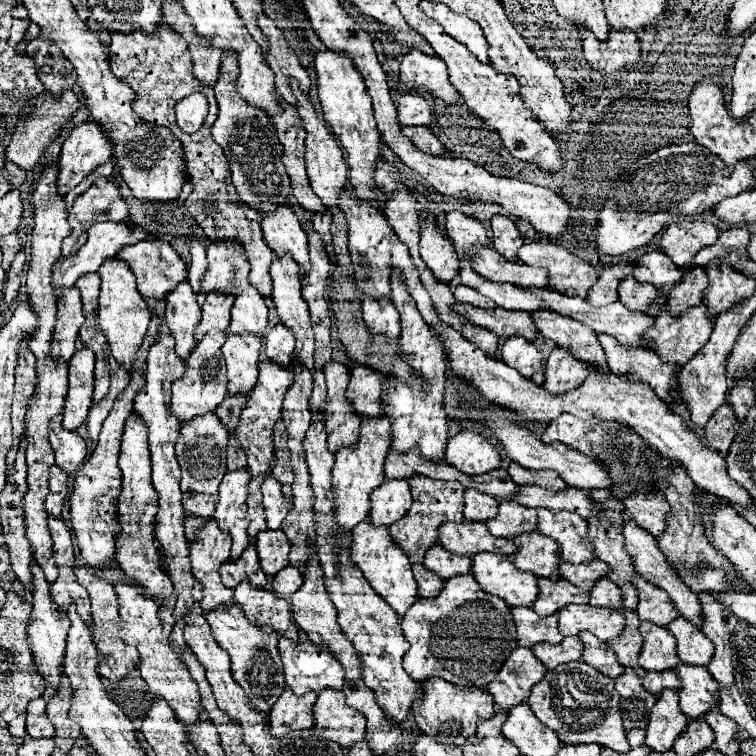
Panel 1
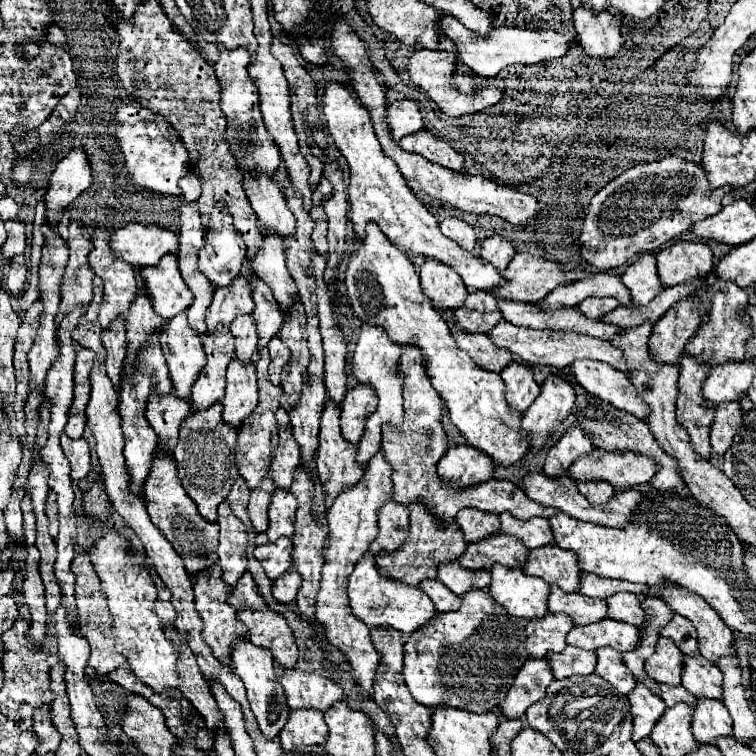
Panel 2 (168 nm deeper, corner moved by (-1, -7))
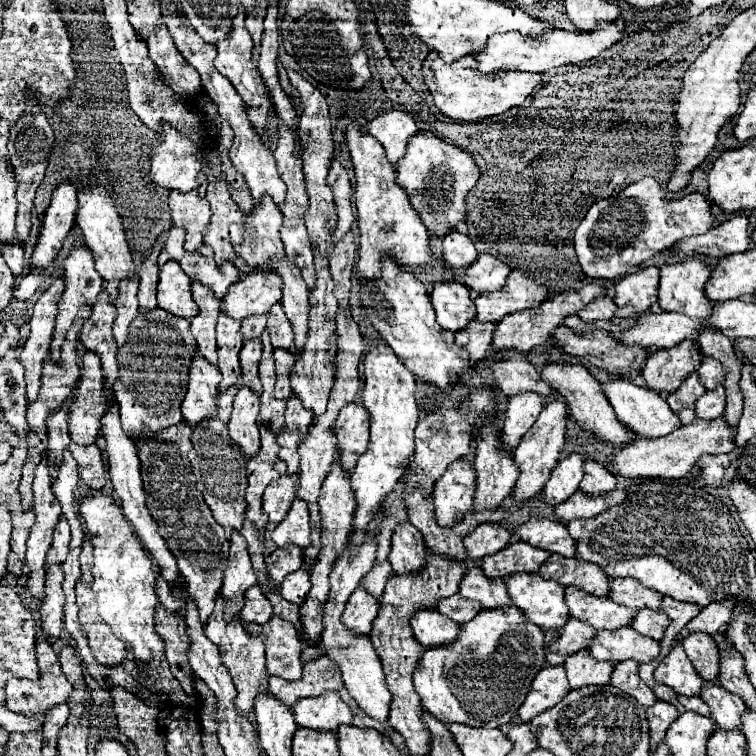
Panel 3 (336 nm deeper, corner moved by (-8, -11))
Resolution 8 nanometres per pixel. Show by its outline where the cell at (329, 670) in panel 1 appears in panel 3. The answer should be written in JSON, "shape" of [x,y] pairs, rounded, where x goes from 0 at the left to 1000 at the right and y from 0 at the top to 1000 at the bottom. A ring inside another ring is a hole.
{"shape":[[[431,915],[421,923],[402,923],[392,929],[389,952],[397,963],[444,968],[455,958],[466,958],[466,942],[452,929],[447,915]]]}

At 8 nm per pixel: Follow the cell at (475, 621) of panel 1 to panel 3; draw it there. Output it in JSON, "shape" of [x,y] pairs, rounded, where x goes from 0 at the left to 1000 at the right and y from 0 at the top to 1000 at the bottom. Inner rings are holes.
{"shape":[[[675,802],[661,807],[638,807],[627,820],[608,831],[601,852],[569,857],[561,862],[548,889],[548,910],[556,918],[558,937],[587,958],[606,955],[627,963],[664,963],[683,947],[690,926],[701,915],[704,899],[720,878],[720,833],[698,823],[688,804]]]}

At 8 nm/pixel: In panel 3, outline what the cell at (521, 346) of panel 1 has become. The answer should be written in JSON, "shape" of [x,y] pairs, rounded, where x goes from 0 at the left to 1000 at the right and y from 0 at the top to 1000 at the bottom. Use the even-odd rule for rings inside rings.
{"shape":[[[690,519],[672,526],[672,540],[667,550],[667,563],[659,577],[661,593],[677,598],[690,577],[701,569],[717,542],[717,526],[706,519]]]}

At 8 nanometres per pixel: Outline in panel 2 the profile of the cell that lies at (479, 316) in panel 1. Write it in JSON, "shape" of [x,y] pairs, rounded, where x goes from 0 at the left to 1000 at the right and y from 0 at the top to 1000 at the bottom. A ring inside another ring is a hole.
{"shape":[[[663,423],[660,429],[655,429],[649,434],[649,439],[644,439],[647,450],[652,450],[655,458],[660,460],[671,460],[676,463],[681,471],[687,471],[692,479],[697,481],[721,481],[721,484],[731,484],[737,489],[753,484],[761,474],[782,474],[782,476],[792,476],[792,479],[803,479],[806,484],[827,492],[832,497],[824,466],[811,458],[803,450],[795,447],[784,447],[784,444],[774,444],[774,442],[761,442],[761,439],[747,439],[747,437],[710,437],[710,434],[692,434],[692,431],[681,431],[671,423]]]}

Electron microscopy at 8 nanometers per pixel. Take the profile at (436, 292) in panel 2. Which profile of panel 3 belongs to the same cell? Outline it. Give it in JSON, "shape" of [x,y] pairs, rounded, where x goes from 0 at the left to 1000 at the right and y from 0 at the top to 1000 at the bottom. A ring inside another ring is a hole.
{"shape":[[[574,381],[571,402],[577,423],[595,439],[608,439],[630,421],[630,405],[619,381]]]}

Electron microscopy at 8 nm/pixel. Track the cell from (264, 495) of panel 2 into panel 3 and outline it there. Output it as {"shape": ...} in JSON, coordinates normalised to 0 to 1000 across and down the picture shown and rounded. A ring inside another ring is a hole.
{"shape":[[[370,627],[370,632],[360,635],[349,648],[349,677],[354,680],[357,690],[368,693],[381,680],[386,661],[392,659],[392,640],[394,627]]]}

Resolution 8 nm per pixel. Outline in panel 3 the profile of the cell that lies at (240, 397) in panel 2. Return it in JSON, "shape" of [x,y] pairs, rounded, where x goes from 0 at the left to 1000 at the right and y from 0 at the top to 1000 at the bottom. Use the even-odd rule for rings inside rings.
{"shape":[[[317,513],[310,526],[307,553],[302,558],[304,579],[323,595],[325,606],[333,606],[344,595],[344,574],[339,563],[339,550],[344,542],[344,524],[331,513]]]}

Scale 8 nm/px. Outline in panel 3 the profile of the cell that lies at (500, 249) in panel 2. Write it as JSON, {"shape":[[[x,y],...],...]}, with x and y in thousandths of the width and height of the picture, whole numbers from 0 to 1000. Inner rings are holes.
{"shape":[[[635,336],[632,344],[614,357],[611,373],[630,389],[656,386],[667,378],[672,362],[675,354],[664,344],[656,344],[656,339],[648,336]]]}

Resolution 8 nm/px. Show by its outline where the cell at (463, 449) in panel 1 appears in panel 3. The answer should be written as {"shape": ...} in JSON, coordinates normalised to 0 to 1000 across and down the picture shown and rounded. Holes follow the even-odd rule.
{"shape":[[[608,606],[598,611],[590,624],[574,640],[574,683],[579,696],[598,698],[603,696],[616,677],[624,672],[624,651],[627,640],[627,619],[619,608]]]}

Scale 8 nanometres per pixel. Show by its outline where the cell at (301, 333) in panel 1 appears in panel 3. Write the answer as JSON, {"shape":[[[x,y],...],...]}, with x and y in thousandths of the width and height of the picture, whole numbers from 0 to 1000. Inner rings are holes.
{"shape":[[[357,259],[339,267],[336,278],[323,294],[323,317],[310,328],[333,354],[344,357],[360,339],[373,339],[376,325],[370,317],[373,283]]]}

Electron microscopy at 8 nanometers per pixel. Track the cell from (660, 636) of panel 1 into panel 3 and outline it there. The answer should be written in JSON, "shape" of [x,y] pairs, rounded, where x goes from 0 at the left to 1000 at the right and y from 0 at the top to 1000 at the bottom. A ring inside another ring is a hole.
{"shape":[[[894,852],[886,865],[870,878],[865,899],[892,910],[899,921],[926,921],[929,913],[929,899],[899,852]]]}

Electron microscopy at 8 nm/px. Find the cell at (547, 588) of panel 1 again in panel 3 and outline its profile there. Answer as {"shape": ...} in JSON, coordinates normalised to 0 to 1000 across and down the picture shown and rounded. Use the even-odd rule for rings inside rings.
{"shape":[[[762,775],[749,778],[749,799],[757,817],[770,820],[788,833],[817,833],[823,828],[833,828],[844,812],[839,804],[820,802],[804,791],[783,788]]]}

